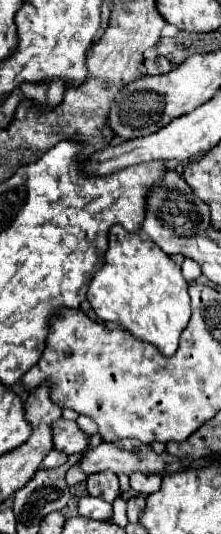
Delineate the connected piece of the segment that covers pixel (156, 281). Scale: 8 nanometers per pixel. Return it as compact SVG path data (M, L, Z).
M121 225L109 229L105 261L89 283L87 301L101 321L117 321L137 339L153 343L167 357L177 351L179 335L191 315L181 267L143 233L129 233Z

